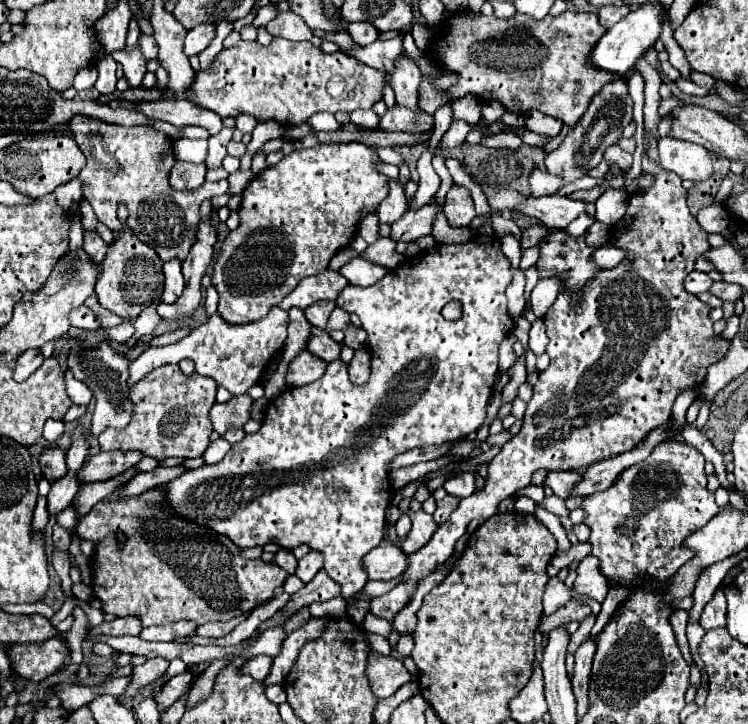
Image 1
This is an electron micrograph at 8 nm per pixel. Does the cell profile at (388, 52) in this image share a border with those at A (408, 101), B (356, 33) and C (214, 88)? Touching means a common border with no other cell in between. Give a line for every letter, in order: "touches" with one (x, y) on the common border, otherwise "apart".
A: touches (394, 62)
B: touches (366, 45)
C: touches (366, 63)

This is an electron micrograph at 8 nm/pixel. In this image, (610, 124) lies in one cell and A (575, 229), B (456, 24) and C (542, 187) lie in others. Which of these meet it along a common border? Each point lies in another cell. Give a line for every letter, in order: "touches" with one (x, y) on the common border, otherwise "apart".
A: apart
B: touches (592, 98)
C: touches (554, 175)

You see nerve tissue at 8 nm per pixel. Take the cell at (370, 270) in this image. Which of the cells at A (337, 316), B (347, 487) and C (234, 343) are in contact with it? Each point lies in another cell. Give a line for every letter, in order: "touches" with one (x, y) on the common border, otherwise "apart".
A: apart
B: touches (370, 284)
C: apart

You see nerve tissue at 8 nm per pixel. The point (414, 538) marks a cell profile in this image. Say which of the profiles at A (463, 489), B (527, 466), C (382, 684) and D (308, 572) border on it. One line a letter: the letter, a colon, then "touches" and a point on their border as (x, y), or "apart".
A: apart
B: touches (425, 543)
C: apart
D: apart

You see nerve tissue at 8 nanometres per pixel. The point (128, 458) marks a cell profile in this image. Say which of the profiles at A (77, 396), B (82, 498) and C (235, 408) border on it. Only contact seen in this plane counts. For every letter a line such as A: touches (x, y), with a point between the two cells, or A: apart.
A: apart
B: touches (110, 478)
C: apart

